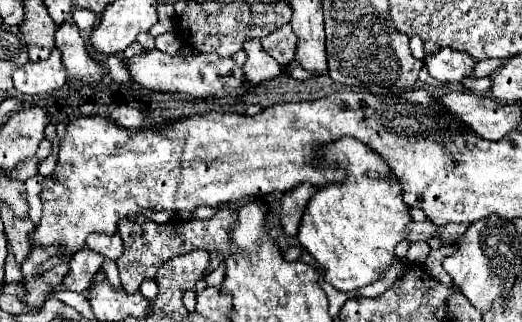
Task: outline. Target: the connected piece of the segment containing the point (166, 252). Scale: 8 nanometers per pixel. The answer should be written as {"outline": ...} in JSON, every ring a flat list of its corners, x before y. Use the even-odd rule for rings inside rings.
{"outline":[[222,207,214,217,210,219,192,219,184,223,154,223,150,219,122,219,118,225,118,233,124,241,124,255,116,259,120,281,126,293,136,293,142,285,142,281,156,277,158,269,172,257,184,255,194,249,206,249,210,255,218,253,226,259,230,255,230,227,234,227,236,211],[144,243,144,247,140,245]]}

